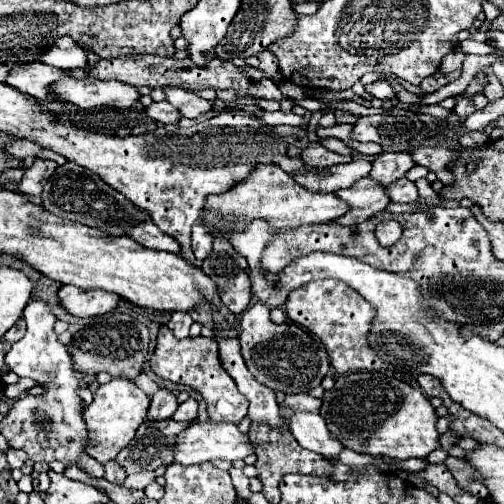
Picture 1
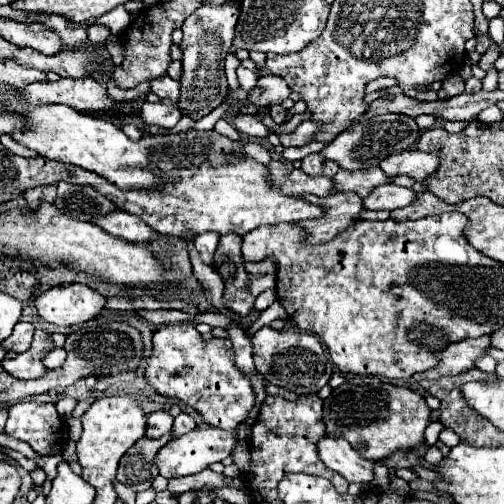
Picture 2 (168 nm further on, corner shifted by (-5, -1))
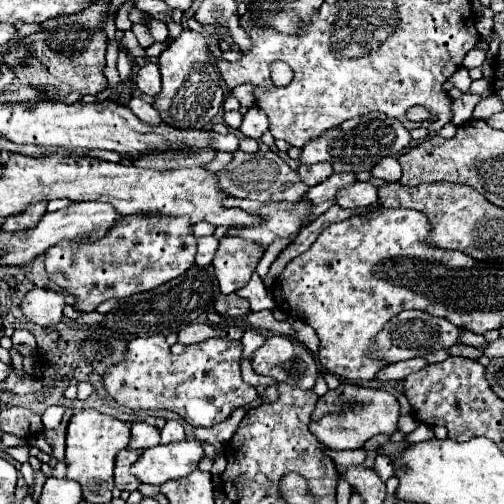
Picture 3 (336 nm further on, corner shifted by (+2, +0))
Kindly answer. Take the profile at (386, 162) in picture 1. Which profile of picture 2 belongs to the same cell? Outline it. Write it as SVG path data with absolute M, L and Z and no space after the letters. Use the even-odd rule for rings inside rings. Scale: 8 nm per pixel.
M339 169L339 173L333 177L333 185L337 191L351 191L357 193L359 197L367 197L373 187L389 183L391 179L379 169L361 169L361 171L347 171Z

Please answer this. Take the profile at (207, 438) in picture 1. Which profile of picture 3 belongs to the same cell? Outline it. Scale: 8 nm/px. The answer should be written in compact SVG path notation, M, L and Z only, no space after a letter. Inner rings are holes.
M186 438L172 444L158 444L144 450L140 460L132 466L132 474L146 484L164 484L174 478L188 476L204 458L204 442Z

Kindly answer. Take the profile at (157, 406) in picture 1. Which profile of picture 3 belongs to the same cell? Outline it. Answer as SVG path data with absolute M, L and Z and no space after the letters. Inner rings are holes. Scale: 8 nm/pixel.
M134 422L132 424L132 438L130 448L152 448L160 442L160 430L148 422Z

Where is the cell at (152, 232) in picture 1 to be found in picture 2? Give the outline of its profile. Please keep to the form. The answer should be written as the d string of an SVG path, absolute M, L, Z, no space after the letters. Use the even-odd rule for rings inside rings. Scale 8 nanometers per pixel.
M113 211L105 217L95 217L91 223L99 225L103 231L107 231L113 237L131 241L131 243L145 243L157 239L157 233L149 229L147 223L143 223L139 217L127 213L127 211Z

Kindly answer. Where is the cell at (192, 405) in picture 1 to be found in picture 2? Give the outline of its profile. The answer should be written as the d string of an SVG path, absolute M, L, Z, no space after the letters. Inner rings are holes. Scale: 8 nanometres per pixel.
M179 413L179 415L175 417L175 421L173 421L173 437L181 437L181 435L193 431L193 429L195 429L195 421L193 421L191 415Z

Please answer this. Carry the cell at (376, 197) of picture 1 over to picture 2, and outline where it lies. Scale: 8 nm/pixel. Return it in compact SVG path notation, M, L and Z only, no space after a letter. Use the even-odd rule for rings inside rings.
M333 193L325 199L305 195L301 199L319 205L325 211L325 215L319 219L305 219L297 223L307 233L307 243L331 241L337 233L347 229L347 225L351 225L351 221L363 211L363 199L355 193Z

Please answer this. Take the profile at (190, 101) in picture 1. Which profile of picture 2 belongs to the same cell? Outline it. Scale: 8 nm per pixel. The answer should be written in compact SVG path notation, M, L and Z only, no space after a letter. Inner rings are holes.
M163 75L163 77L157 77L157 79L151 79L151 91L161 97L161 99L171 99L173 103L177 103L179 99L179 83L173 81L169 75Z

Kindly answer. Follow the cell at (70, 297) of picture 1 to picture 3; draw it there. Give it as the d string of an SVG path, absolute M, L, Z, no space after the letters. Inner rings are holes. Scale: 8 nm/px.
M46 288L30 290L22 300L24 316L44 328L58 324L64 318L64 308L66 308L64 294Z

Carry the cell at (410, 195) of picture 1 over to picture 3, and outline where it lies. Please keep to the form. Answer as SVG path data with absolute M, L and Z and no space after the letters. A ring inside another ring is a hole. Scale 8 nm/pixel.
M354 182L352 186L342 188L336 194L336 204L342 208L358 208L358 206L372 206L378 202L378 188L370 182Z

